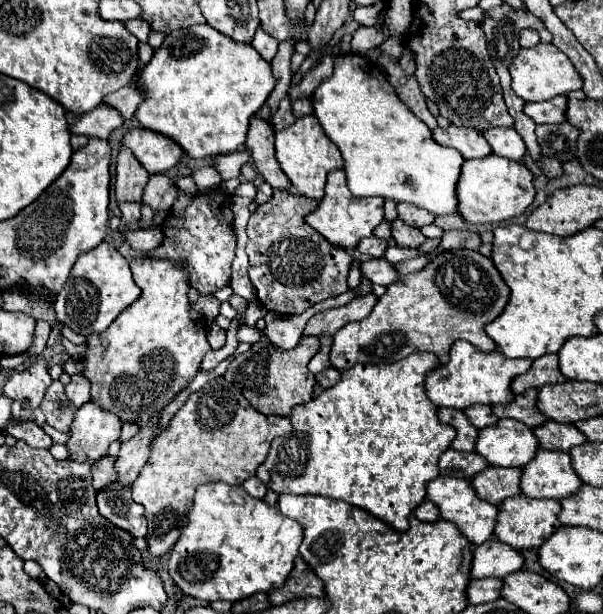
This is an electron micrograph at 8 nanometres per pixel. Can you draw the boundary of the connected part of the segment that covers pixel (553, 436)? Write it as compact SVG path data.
M547 420L547 424L535 428L533 432L539 438L541 448L545 448L545 450L569 452L573 446L581 446L587 442L585 434L581 430L577 430L573 424L561 424L561 422L553 422L553 420Z

